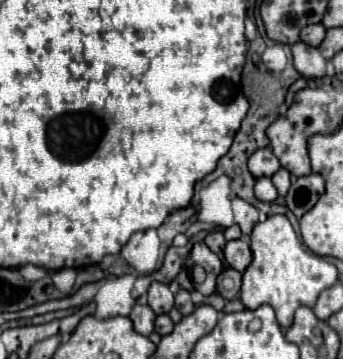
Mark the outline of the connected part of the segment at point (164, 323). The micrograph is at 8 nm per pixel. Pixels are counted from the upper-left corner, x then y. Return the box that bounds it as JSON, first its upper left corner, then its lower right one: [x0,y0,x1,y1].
[155,314,173,336]

